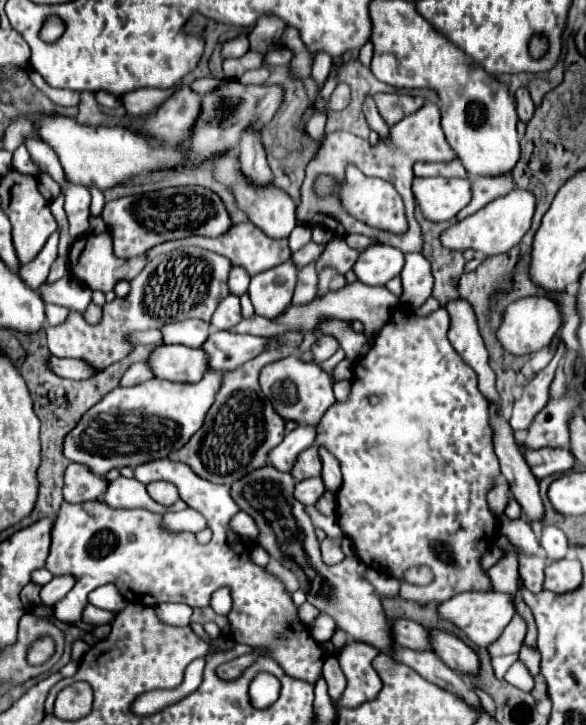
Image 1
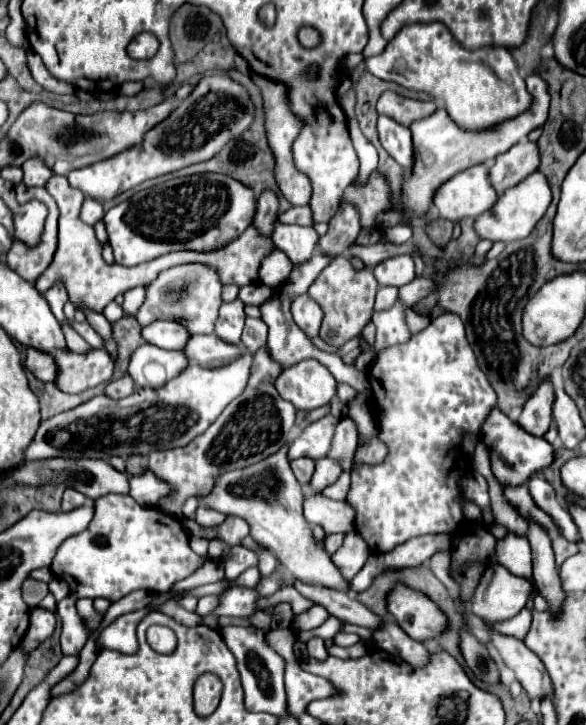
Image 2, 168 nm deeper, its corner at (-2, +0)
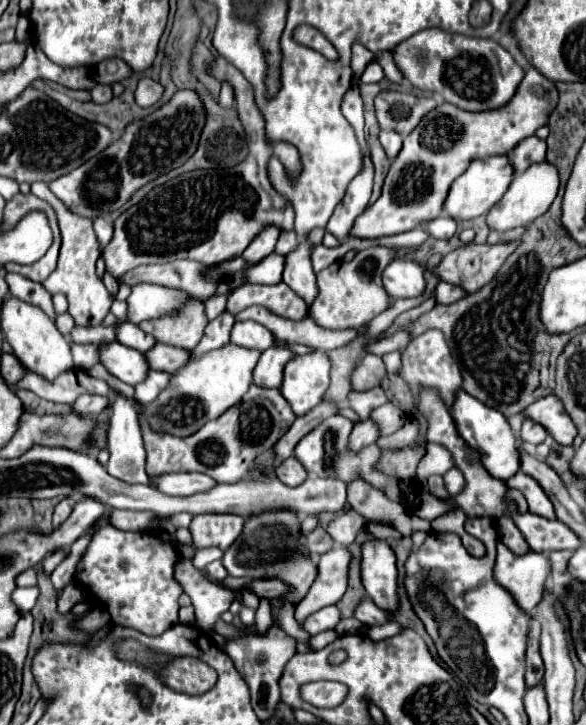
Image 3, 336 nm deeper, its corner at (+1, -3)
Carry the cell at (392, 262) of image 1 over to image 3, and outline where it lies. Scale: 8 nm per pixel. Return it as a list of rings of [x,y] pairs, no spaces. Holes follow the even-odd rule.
[[[395,260],[383,274],[385,290],[391,298],[417,298],[425,292],[425,270],[413,260]]]

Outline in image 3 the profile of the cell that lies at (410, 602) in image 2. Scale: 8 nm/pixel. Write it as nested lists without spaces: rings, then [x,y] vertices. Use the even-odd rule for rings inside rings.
[[[369,540],[361,546],[361,582],[379,608],[387,612],[397,608],[395,554],[385,540]]]

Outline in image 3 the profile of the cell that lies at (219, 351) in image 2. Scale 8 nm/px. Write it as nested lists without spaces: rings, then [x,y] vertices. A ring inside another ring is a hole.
[[[155,344],[151,352],[143,352],[143,354],[147,356],[145,360],[151,370],[163,370],[171,374],[189,362],[189,350],[181,350],[165,344]]]

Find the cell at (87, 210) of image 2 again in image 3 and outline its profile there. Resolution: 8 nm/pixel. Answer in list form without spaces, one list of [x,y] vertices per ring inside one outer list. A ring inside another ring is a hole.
[[[99,216],[99,218],[93,222],[93,230],[95,230],[95,234],[97,234],[99,244],[101,244],[101,246],[107,246],[107,244],[109,244],[109,238],[113,236],[113,224],[111,224],[107,218]]]

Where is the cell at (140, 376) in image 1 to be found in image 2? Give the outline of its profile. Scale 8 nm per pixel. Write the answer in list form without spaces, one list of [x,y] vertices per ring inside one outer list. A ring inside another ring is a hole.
[[[124,375],[124,377],[120,377],[118,381],[110,381],[104,393],[106,393],[108,397],[112,397],[112,399],[122,399],[122,397],[128,397],[134,387],[136,387],[136,385],[134,385],[134,381],[130,379],[130,375]]]

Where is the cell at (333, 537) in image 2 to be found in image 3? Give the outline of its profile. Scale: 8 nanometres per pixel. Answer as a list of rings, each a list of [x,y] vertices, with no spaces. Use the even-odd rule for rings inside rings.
[[[347,510],[345,514],[335,516],[335,518],[327,524],[327,532],[329,532],[329,536],[331,536],[335,542],[347,546],[347,544],[351,544],[351,542],[355,540],[355,536],[359,534],[359,530],[363,528],[361,524],[365,526],[367,520],[365,520],[361,514],[357,514],[355,510]]]

